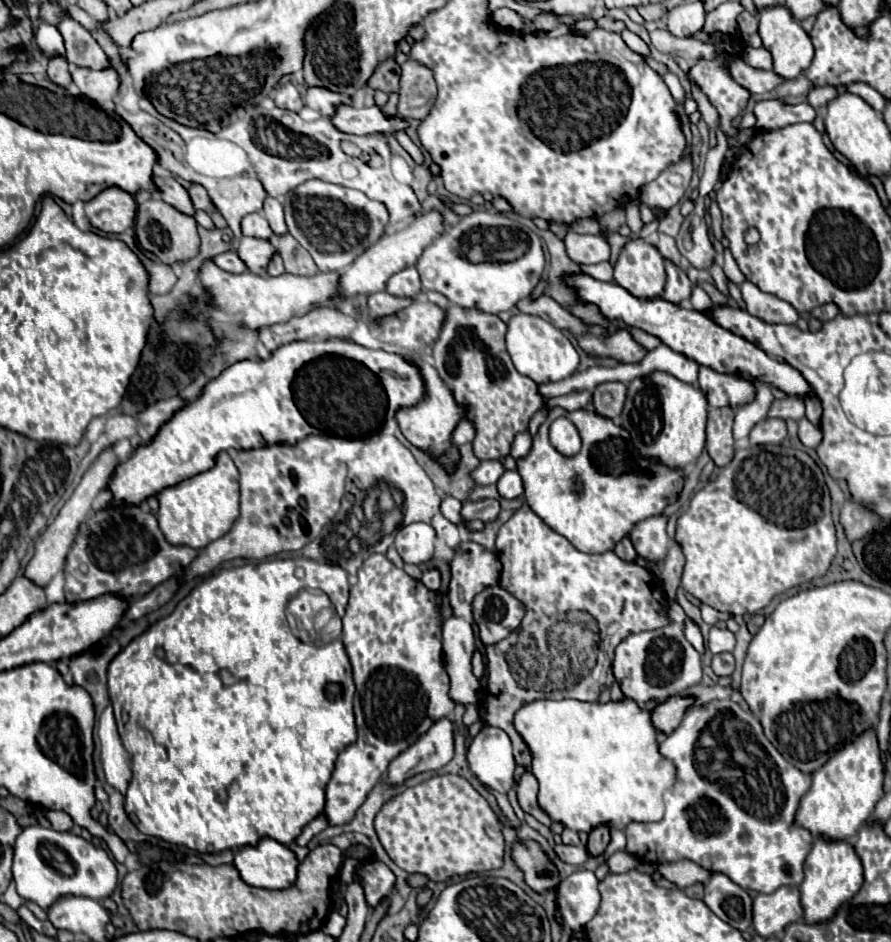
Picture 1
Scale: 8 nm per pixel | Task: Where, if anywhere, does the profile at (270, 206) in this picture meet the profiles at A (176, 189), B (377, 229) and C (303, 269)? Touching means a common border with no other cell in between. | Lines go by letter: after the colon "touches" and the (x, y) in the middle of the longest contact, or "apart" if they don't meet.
A: apart
B: touches (284, 215)
C: touches (280, 234)

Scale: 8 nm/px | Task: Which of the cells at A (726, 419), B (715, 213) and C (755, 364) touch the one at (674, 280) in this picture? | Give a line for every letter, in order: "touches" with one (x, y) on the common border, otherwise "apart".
A: apart
B: apart
C: touches (671, 301)

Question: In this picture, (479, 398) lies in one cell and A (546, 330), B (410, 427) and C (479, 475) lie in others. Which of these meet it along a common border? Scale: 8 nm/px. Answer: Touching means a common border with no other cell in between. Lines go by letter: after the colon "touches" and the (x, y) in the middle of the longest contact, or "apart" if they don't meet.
A: touches (513, 362)
B: touches (451, 391)
C: touches (490, 459)

